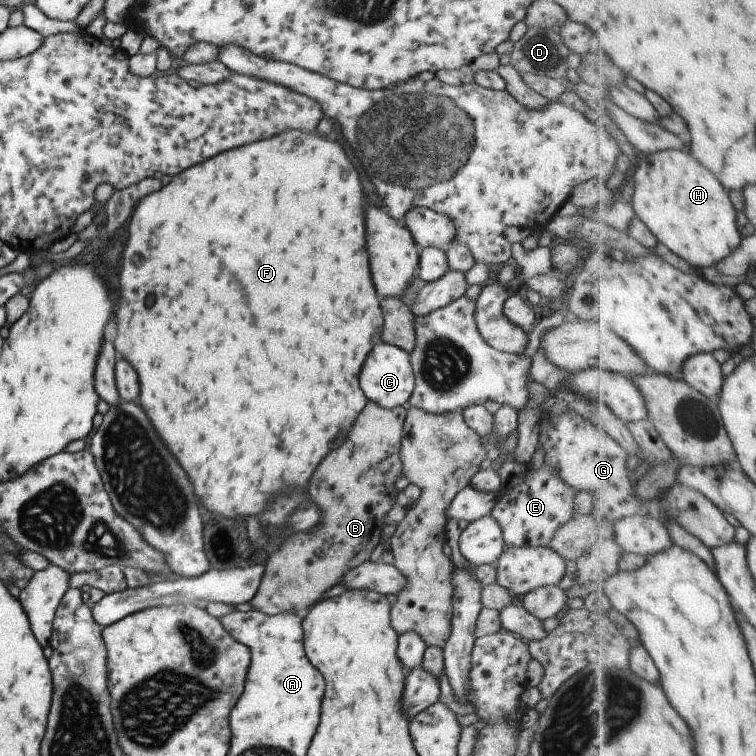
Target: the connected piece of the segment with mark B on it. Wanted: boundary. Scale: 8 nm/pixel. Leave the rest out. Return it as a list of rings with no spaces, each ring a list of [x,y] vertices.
[[[367,401],[352,422],[343,442],[331,450],[315,468],[311,482],[306,486],[306,494],[319,510],[319,524],[307,532],[294,532],[287,536],[279,546],[268,550],[265,570],[255,596],[250,600],[251,608],[263,614],[296,613],[321,600],[324,592],[338,584],[351,568],[369,561],[371,552],[381,542],[381,529],[385,516],[395,504],[398,490],[394,486],[396,479],[403,476],[401,458],[399,458],[400,440],[406,410],[402,407],[381,408]]]

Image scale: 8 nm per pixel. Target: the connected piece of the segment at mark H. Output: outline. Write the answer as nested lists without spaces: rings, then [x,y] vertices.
[[[688,148],[667,149],[646,155],[639,160],[637,167],[629,171],[634,176],[635,192],[628,214],[639,216],[660,242],[666,244],[677,256],[685,258],[694,268],[702,269],[715,267],[715,264],[739,250],[748,230],[741,228],[738,212],[718,175],[703,166]]]

